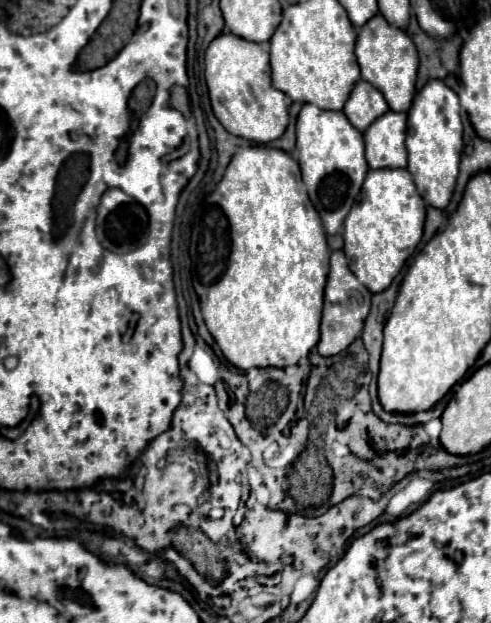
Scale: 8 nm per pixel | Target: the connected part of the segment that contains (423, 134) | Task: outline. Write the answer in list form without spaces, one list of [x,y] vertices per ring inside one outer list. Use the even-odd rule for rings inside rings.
[[[429,79],[421,91],[417,91],[413,105],[407,113],[407,139],[409,153],[407,171],[411,171],[413,183],[423,201],[431,207],[445,209],[455,189],[459,173],[459,157],[463,149],[463,125],[459,117],[459,99],[441,79]]]

